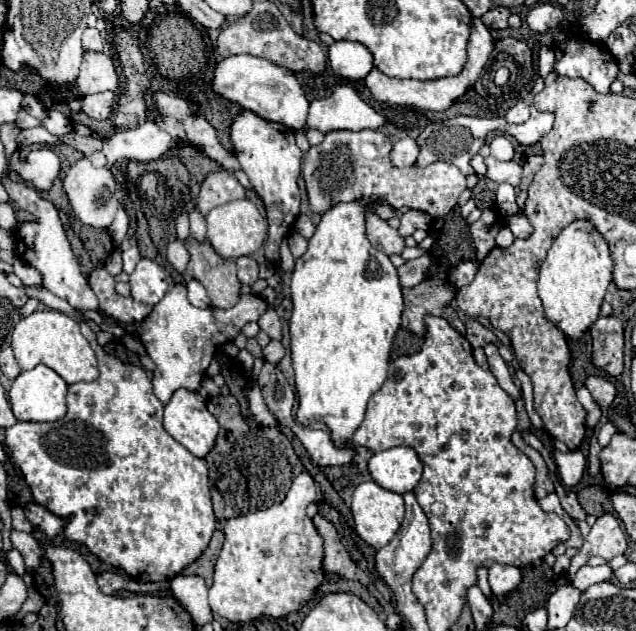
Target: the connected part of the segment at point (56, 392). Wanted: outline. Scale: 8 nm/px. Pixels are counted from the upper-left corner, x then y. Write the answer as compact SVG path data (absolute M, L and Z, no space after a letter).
M47 365L23 371L9 389L9 401L19 421L57 421L65 415L67 383Z

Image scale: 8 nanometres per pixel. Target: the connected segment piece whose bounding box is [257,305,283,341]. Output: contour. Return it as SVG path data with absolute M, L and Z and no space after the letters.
M273 305L267 307L267 311L261 315L261 319L259 319L257 323L259 323L259 327L261 327L271 339L281 341L281 335L283 335L283 331L281 331L281 321L279 321L279 315L277 315L277 311L275 311Z

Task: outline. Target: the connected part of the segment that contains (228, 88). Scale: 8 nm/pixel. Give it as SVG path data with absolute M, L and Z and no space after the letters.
M231 55L225 57L215 65L213 81L209 83L211 91L217 95L239 103L243 109L253 111L261 119L281 123L293 131L299 131L305 127L307 121L307 107L309 101L305 99L305 93L301 85L297 83L295 75L283 67L277 67L275 63L267 59L259 59L253 55Z

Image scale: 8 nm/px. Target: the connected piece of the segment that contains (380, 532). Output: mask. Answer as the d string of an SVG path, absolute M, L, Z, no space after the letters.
M375 481L357 485L351 503L355 531L375 549L385 547L401 527L403 497L379 487Z

